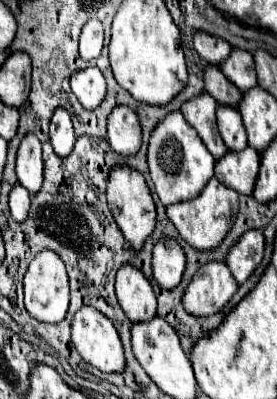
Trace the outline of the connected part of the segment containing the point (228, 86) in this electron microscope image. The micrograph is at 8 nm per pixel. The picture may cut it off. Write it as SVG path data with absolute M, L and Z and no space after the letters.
M206 67L204 71L204 87L206 93L212 95L220 105L238 105L242 91L238 87L234 87L224 73L220 71L220 67Z

